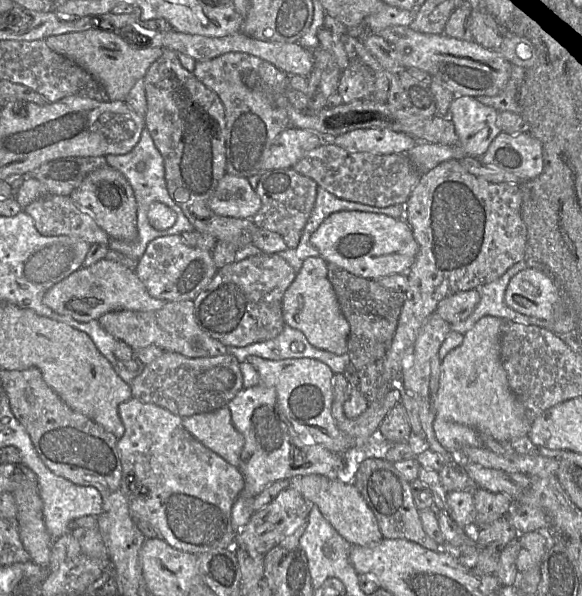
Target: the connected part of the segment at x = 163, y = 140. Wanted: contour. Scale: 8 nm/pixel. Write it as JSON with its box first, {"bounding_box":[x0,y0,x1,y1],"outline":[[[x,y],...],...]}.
{"bounding_box":[144,49,258,249],"outline":[[[164,49],[162,56],[150,66],[144,77],[144,88],[147,100],[145,127],[163,157],[165,181],[171,198],[181,207],[195,230],[211,235],[217,241],[230,243],[237,249],[253,244],[253,236],[258,227],[252,219],[219,216],[208,206],[218,182],[226,174],[225,108],[218,95],[186,70],[181,65],[178,54],[170,49]]]}

